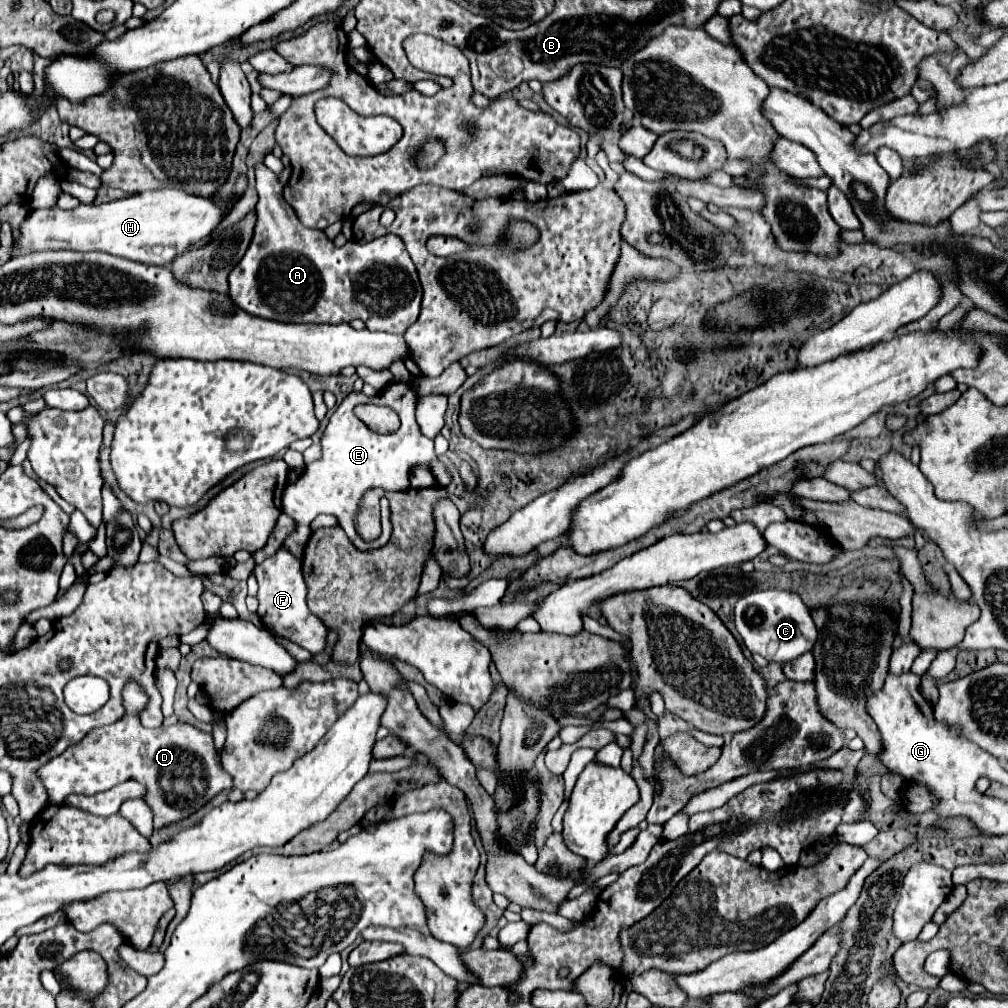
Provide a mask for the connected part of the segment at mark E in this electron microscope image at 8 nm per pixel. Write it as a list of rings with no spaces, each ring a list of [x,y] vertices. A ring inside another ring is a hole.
[[[392,382],[386,392],[378,396],[364,396],[362,392],[350,392],[342,400],[342,404],[336,408],[336,412],[330,416],[330,422],[322,434],[322,456],[320,460],[306,464],[304,474],[290,486],[286,486],[284,496],[282,496],[282,510],[296,522],[296,530],[284,540],[284,548],[292,552],[296,558],[302,558],[304,546],[310,538],[310,524],[318,514],[332,514],[338,518],[338,524],[344,528],[346,536],[358,550],[372,550],[380,548],[388,542],[390,538],[390,512],[388,512],[388,500],[380,498],[380,508],[382,508],[382,534],[378,540],[364,542],[356,530],[354,530],[354,516],[358,512],[358,504],[362,494],[368,488],[382,488],[384,492],[388,490],[406,490],[410,486],[410,470],[418,464],[426,464],[430,472],[436,478],[436,484],[446,488],[452,482],[452,476],[444,468],[444,464],[438,460],[434,454],[434,442],[426,438],[416,422],[416,402],[418,396],[414,392],[414,386],[410,382]],[[364,402],[374,402],[380,406],[388,406],[399,416],[401,425],[392,434],[378,434],[372,432],[362,420],[354,416],[354,406],[364,404]]]

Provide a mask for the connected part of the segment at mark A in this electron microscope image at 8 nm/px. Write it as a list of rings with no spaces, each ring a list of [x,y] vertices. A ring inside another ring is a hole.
[[[264,164],[256,166],[256,190],[258,190],[258,222],[254,230],[252,244],[238,266],[230,272],[230,296],[240,304],[240,308],[252,312],[254,316],[264,316],[268,320],[284,320],[284,322],[310,322],[310,324],[340,324],[360,318],[366,322],[368,330],[388,332],[388,334],[404,334],[408,326],[418,320],[422,288],[418,280],[418,272],[404,248],[404,242],[394,234],[386,234],[368,244],[358,244],[348,240],[342,248],[334,246],[334,242],[322,232],[314,228],[304,228],[292,208],[288,208],[282,198],[282,184],[276,174],[270,172]]]

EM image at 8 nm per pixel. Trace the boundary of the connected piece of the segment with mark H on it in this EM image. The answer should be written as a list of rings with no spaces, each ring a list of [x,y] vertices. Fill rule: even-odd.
[[[164,188],[164,190],[146,190],[134,196],[126,196],[114,202],[106,204],[80,204],[74,210],[60,210],[56,206],[52,208],[40,208],[32,210],[24,222],[18,228],[18,236],[12,240],[12,250],[32,250],[32,252],[46,252],[46,250],[74,250],[74,252],[106,252],[112,256],[122,256],[134,262],[152,264],[152,266],[166,266],[172,264],[172,260],[182,254],[188,246],[204,240],[220,222],[220,216],[224,212],[224,204],[216,204],[212,198],[198,198],[192,194],[186,194],[176,188]]]

